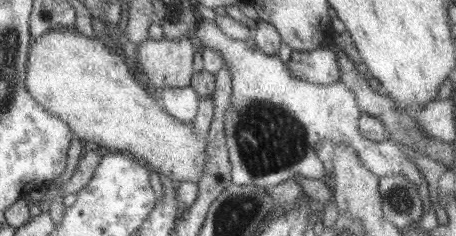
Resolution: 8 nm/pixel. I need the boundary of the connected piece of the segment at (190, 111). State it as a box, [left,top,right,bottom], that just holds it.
[158,88,200,123]

